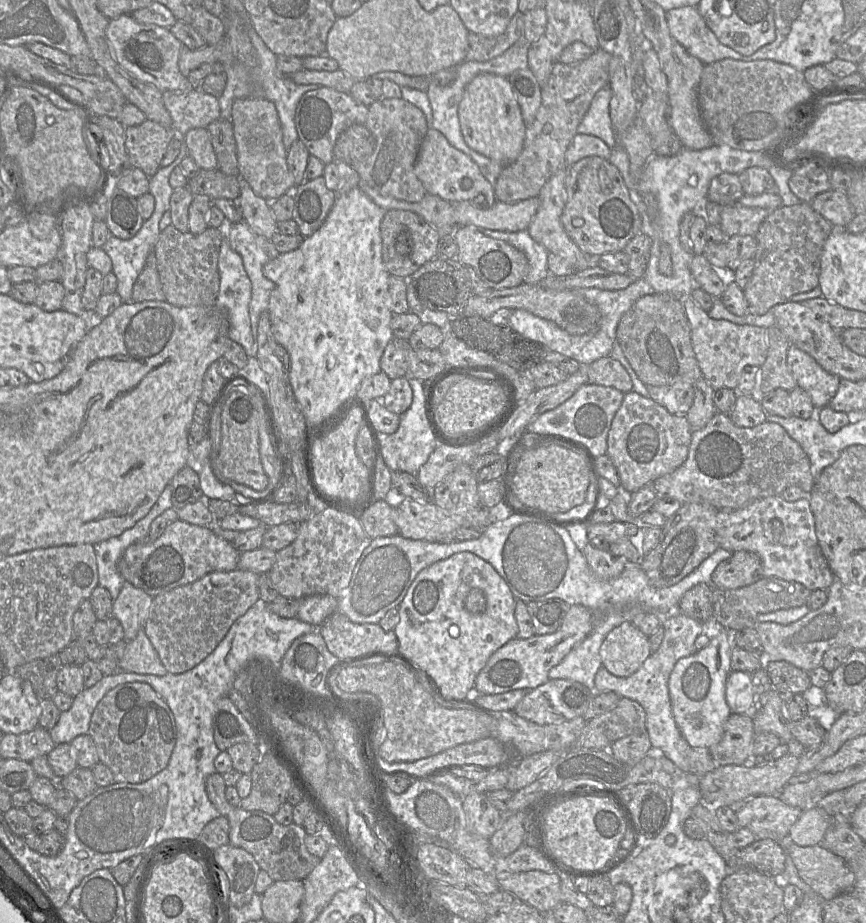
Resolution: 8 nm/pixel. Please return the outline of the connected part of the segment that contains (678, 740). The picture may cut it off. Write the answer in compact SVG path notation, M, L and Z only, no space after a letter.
M682 613L662 616L661 625L664 638L659 649L652 652L636 672L628 677L617 677L602 665L595 675L595 688L600 693L615 692L620 697L638 702L645 710L646 731L653 750L660 750L681 772L702 776L713 771L717 764L708 748L690 746L681 734L672 713L668 680L676 662L696 652L694 643L704 633L704 625Z

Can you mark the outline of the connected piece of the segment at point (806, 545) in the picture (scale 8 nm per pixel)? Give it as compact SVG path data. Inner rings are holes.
M781 495L769 496L739 509L718 511L715 535L720 548L732 553L746 550L757 554L765 577L795 581L810 591L827 590L835 578L819 547L808 497L789 502Z

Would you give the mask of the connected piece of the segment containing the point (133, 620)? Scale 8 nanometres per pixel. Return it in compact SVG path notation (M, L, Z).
M125 581L118 597L113 601L113 617L118 619L124 630L124 640L134 640L149 616L152 596L142 589L136 588L130 582Z

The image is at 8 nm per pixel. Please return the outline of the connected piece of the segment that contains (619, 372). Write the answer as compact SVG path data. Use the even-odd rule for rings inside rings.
M611 356L603 357L586 367L588 384L613 387L623 393L632 391L632 380L622 364Z

